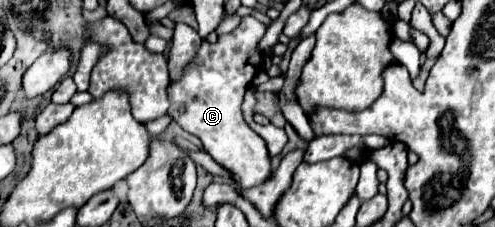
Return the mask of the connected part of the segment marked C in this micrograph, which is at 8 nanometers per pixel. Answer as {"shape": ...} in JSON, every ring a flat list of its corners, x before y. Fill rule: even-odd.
{"shape":[[243,16,241,24,231,32,219,36,215,44,203,40,195,58,183,68,181,80,171,82,169,94,169,116,189,134,197,136,203,150,209,152,221,166,233,172,235,180,243,188,257,186,271,174,269,150,265,140,253,132,241,114,241,100,245,88,257,76,263,64,263,52,259,40,263,38,267,26,253,16]]}

